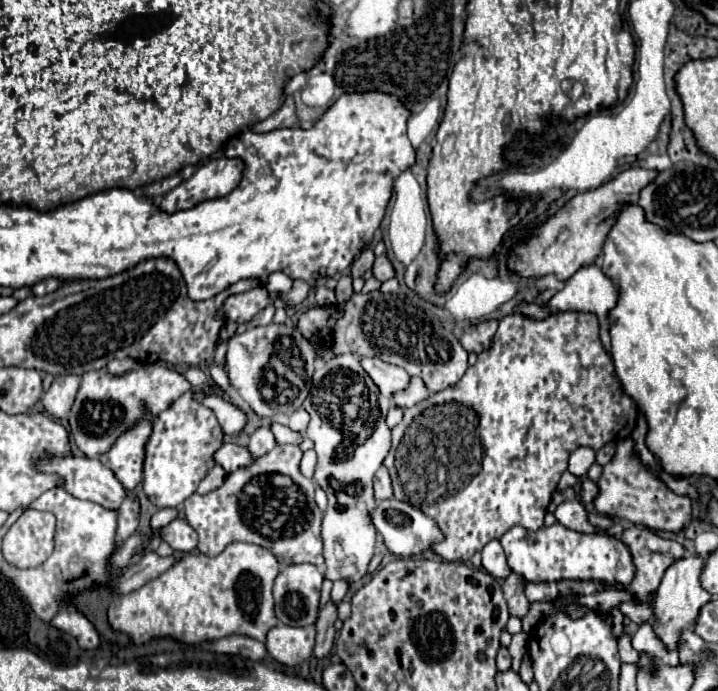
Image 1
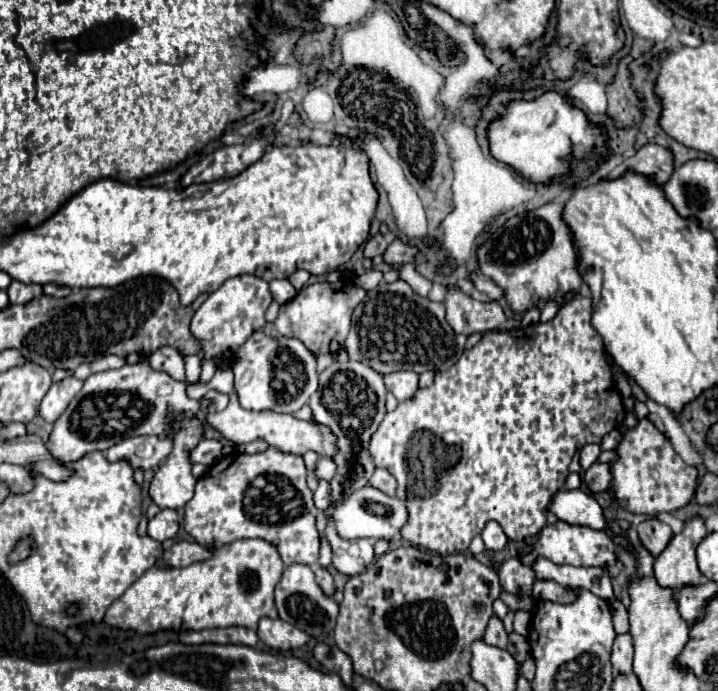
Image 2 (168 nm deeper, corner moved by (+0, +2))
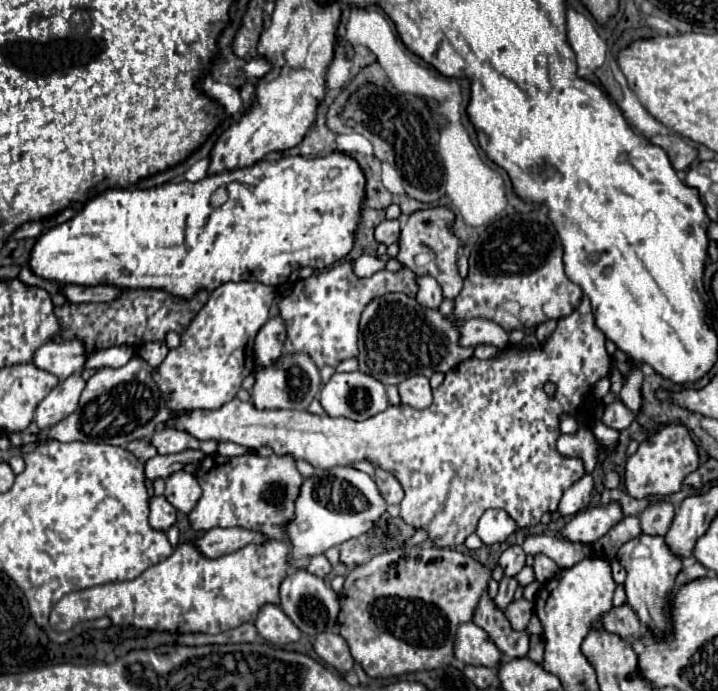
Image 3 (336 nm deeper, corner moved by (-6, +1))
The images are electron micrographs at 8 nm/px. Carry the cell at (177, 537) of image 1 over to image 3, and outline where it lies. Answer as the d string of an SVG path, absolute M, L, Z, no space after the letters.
M164 496L150 498L150 526L158 530L168 530L176 522L176 508Z

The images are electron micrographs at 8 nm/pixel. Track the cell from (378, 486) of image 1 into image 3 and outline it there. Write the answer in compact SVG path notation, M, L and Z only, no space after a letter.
M376 468L374 482L376 482L376 486L378 486L382 498L386 500L386 504L396 506L396 504L402 502L402 498L404 498L404 490L402 490L400 482L398 482L390 472L386 472L386 470L382 470L382 468Z

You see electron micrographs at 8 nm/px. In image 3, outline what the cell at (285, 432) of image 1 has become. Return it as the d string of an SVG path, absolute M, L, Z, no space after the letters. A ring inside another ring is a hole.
M584 296L580 306L570 316L558 320L554 334L544 342L542 348L506 348L492 360L464 360L444 376L444 382L434 390L434 402L424 410L416 410L406 404L388 406L384 412L356 422L344 416L316 416L300 410L258 410L252 402L234 398L218 410L176 412L176 416L170 418L164 428L188 432L198 440L234 442L250 450L270 446L276 454L304 458L314 468L332 468L338 464L368 460L376 468L388 470L400 480L406 492L400 504L400 516L408 524L414 524L414 528L428 530L430 540L436 546L452 548L460 546L466 536L474 532L478 516L482 516L486 508L506 510L520 528L536 526L542 514L554 512L562 494L584 476L586 470L582 460L558 456L554 444L560 436L558 424L562 412L570 412L576 420L584 420L588 426L592 424L594 400L588 400L586 396L590 394L596 380L610 374L610 356L604 348L604 342L606 336L596 328L590 300ZM548 380L558 386L554 398L544 392L544 382Z

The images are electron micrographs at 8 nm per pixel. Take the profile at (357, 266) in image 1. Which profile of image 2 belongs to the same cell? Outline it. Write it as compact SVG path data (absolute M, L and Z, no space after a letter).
M378 233L376 237L372 237L372 239L366 241L366 245L364 245L364 257L366 259L374 259L376 255L382 255L386 251L386 247L388 247L386 239Z

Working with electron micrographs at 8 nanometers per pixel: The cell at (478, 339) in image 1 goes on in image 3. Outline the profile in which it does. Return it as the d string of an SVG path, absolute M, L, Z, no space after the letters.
M446 206L416 210L410 214L406 226L400 234L400 252L398 262L410 268L418 276L432 276L444 290L444 298L454 298L462 290L462 278L456 268L456 252L460 240L454 236L452 226L456 222L456 214Z

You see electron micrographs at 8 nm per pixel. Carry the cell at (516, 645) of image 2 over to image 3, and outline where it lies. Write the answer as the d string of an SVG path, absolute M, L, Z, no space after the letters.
M524 598L512 600L506 606L504 612L506 612L506 616L508 616L508 620L510 620L510 624L512 624L514 630L526 630L526 624L528 624L532 612L534 612L534 604L528 602L528 600L524 600Z

